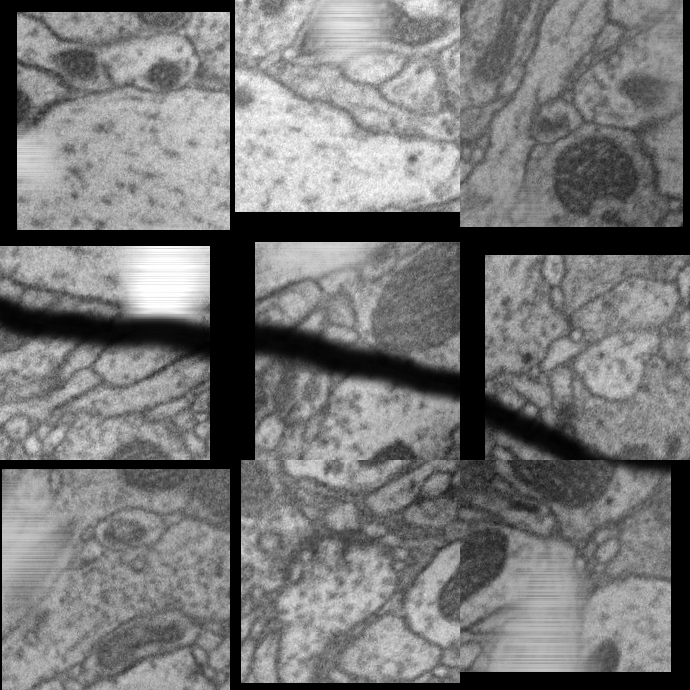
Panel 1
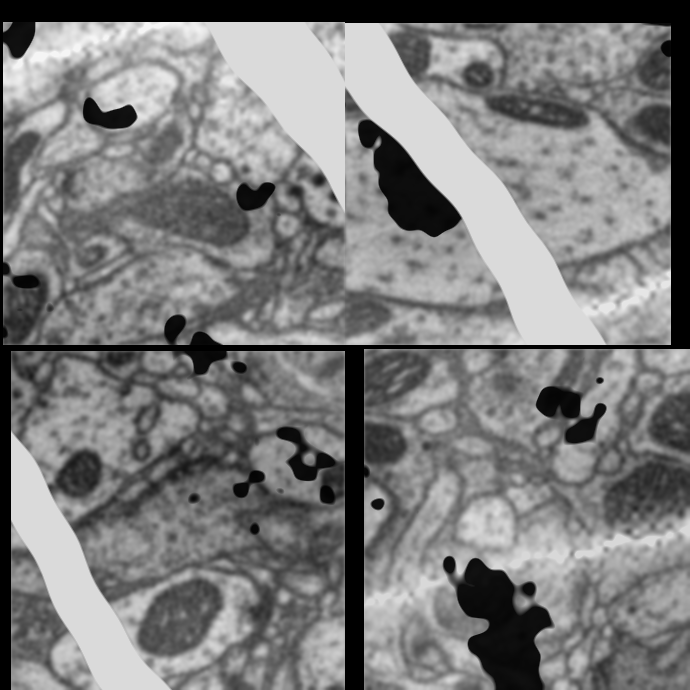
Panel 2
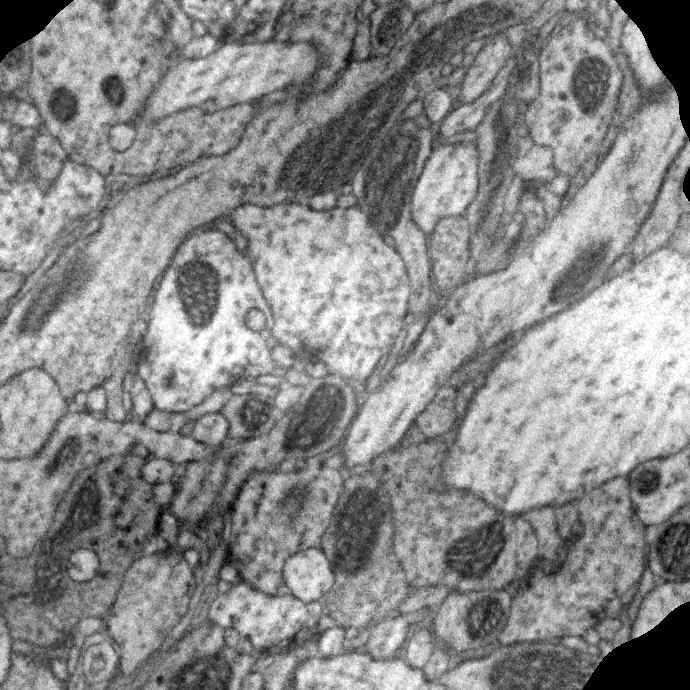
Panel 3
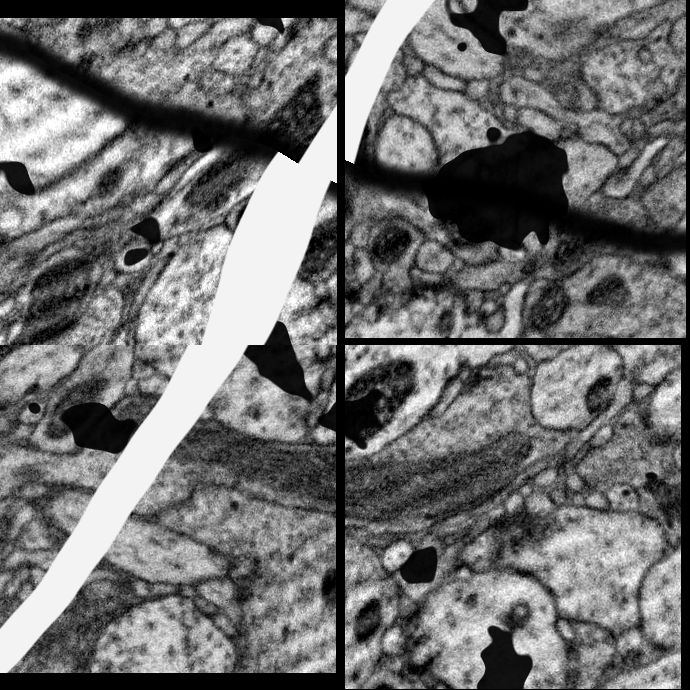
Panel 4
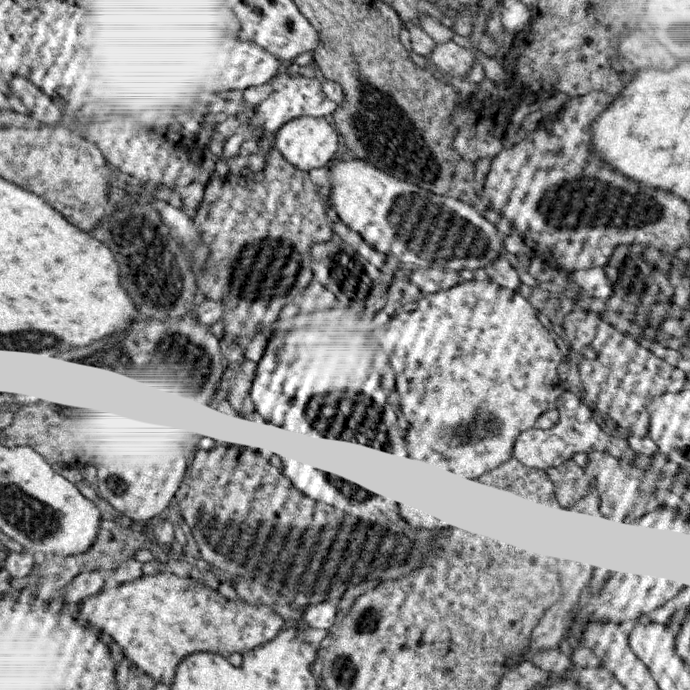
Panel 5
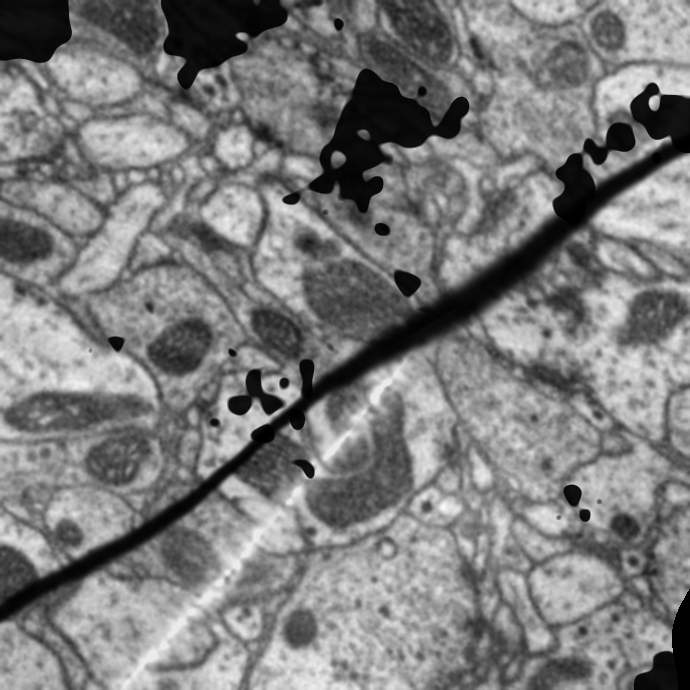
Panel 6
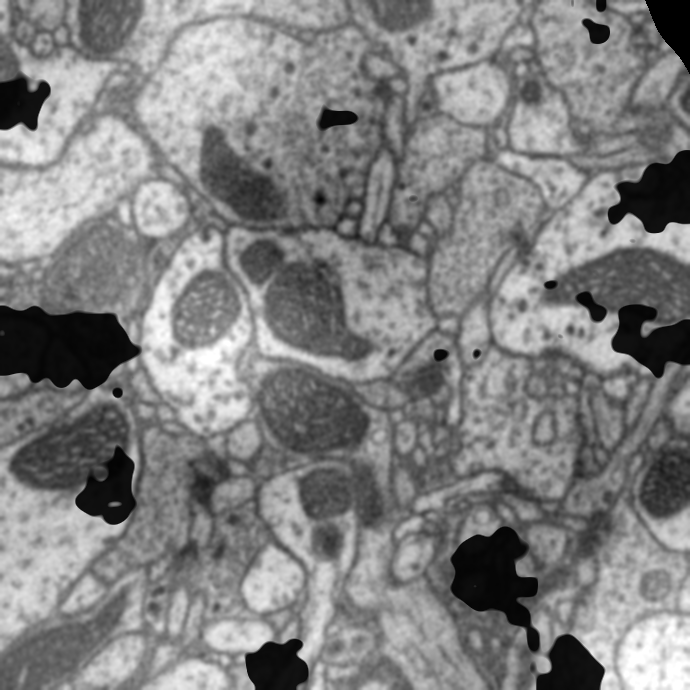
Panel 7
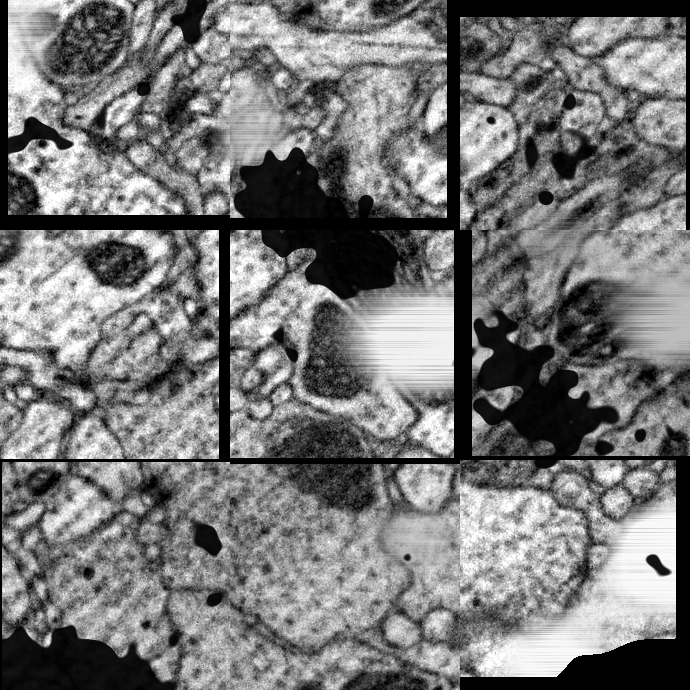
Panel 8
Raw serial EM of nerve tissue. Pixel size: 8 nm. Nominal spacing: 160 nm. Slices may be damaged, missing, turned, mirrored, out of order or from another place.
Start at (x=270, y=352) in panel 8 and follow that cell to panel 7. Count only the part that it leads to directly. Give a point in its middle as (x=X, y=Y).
(x=380, y=177)

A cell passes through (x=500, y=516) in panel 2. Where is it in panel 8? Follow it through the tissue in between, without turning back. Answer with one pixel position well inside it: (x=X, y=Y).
(x=475, y=139)

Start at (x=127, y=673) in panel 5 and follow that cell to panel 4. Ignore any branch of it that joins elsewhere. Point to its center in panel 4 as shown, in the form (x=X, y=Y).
(x=595, y=646)

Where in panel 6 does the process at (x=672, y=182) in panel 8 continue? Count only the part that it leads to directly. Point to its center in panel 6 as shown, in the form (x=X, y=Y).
(x=102, y=258)

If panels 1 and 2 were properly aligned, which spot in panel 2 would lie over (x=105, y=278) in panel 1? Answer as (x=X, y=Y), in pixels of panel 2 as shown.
(x=431, y=289)

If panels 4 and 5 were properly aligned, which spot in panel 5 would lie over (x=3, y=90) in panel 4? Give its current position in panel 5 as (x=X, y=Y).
(x=689, y=124)

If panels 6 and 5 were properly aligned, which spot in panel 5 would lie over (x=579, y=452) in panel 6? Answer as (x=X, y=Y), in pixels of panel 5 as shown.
(x=681, y=397)

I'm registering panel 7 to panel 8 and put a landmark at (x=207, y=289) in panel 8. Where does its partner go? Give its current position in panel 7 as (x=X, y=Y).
(x=445, y=314)

